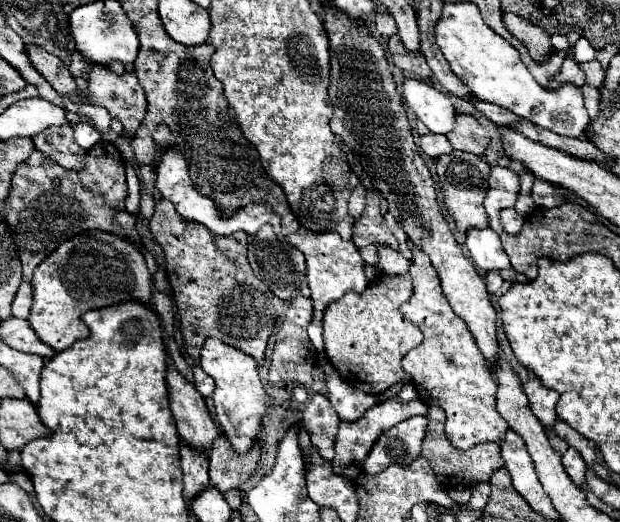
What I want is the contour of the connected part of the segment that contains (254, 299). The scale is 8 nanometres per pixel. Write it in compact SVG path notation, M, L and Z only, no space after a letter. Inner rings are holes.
M165 200L155 204L149 228L165 254L165 272L181 316L187 362L197 364L203 342L217 338L253 356L257 366L263 366L265 346L275 320L283 312L283 300L253 274L247 260L247 236L237 232L227 238L213 238L205 226L181 218L173 204Z

